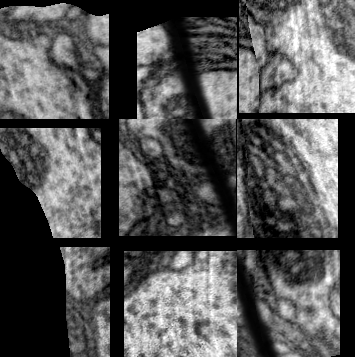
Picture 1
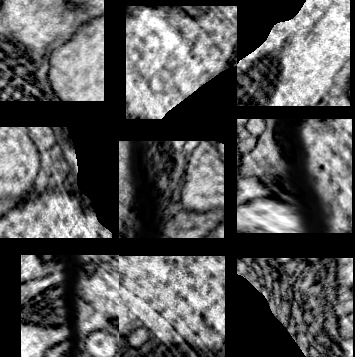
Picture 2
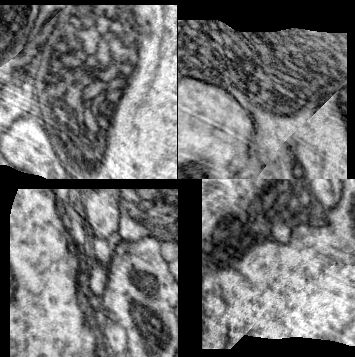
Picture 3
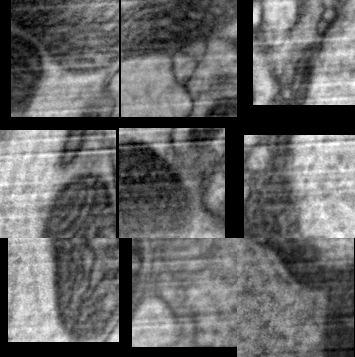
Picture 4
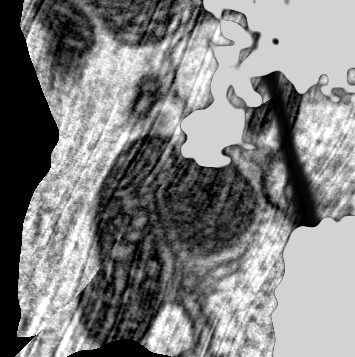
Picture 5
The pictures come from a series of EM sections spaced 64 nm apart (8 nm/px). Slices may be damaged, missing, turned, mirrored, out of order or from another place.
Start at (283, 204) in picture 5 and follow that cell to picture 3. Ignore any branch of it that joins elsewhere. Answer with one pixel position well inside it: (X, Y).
(327, 189)

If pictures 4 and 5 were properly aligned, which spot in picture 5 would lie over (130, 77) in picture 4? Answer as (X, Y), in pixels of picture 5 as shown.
(202, 40)

